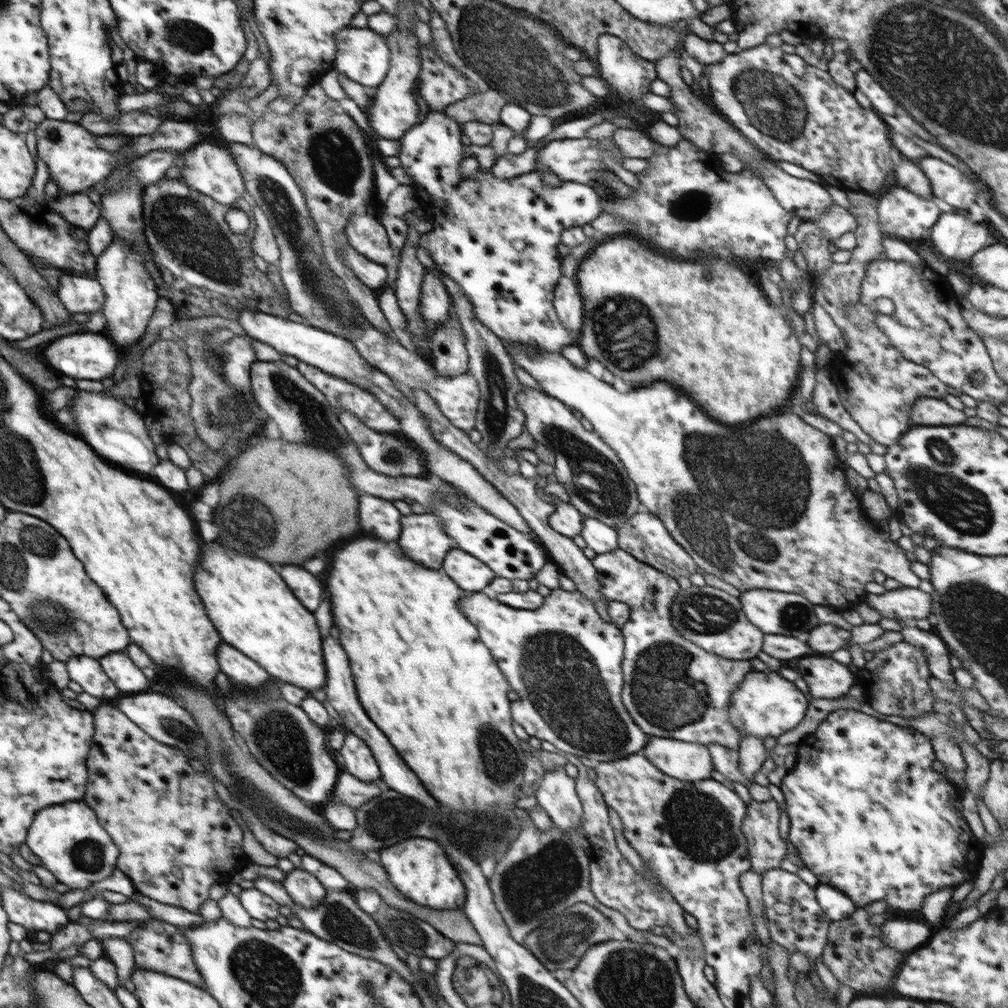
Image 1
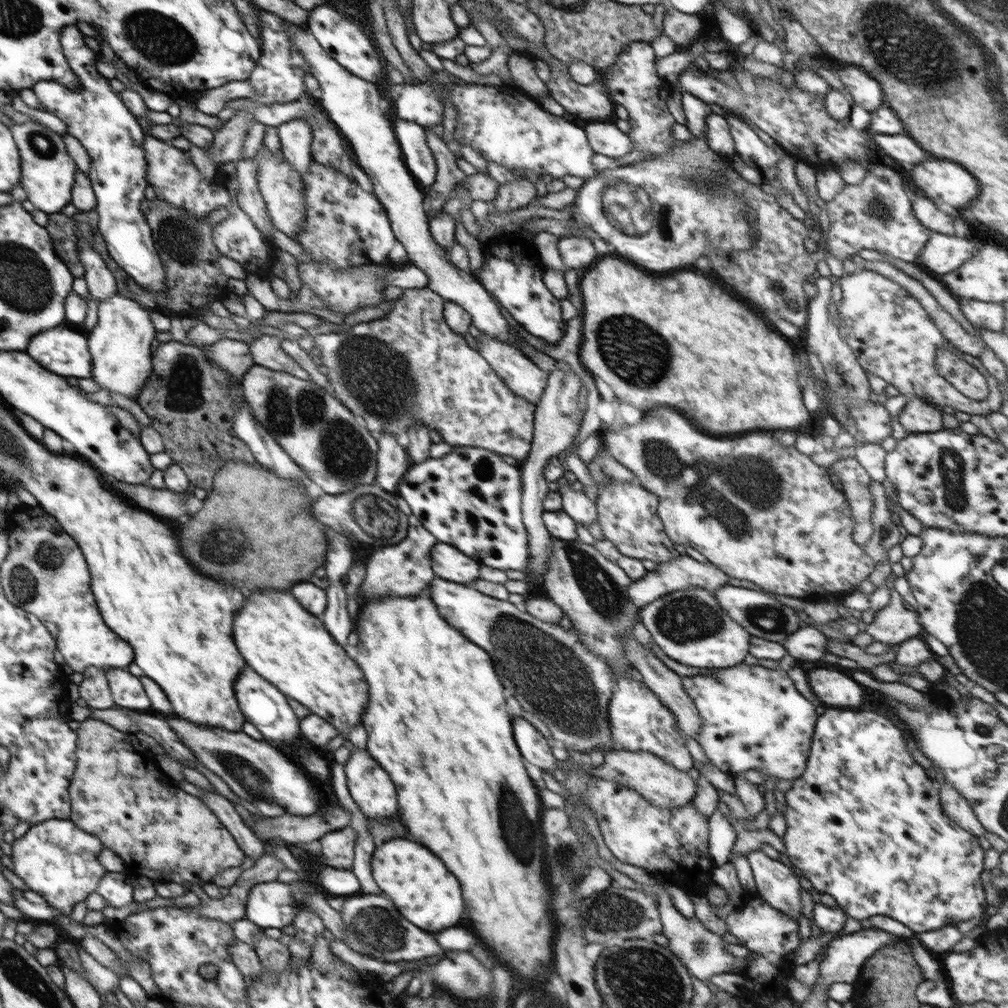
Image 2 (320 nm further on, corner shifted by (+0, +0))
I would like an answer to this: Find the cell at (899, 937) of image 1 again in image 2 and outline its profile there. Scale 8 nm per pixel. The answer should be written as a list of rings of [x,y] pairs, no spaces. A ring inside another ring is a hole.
[[[875,927],[869,929],[861,928],[856,932],[836,937],[828,943],[826,956],[820,964],[820,977],[816,984],[818,984],[818,987],[822,987],[822,989],[829,988],[832,984],[838,982],[854,984],[860,979],[861,969],[866,960],[871,958],[876,950],[880,950],[880,948],[888,946],[888,944],[896,940],[904,940],[904,937],[892,935]]]

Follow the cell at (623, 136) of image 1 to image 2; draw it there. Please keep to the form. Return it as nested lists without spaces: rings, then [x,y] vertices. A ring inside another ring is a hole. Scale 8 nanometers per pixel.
[[[597,120],[589,122],[583,130],[596,154],[617,159],[630,154],[636,148],[627,134],[621,132],[614,123]]]

